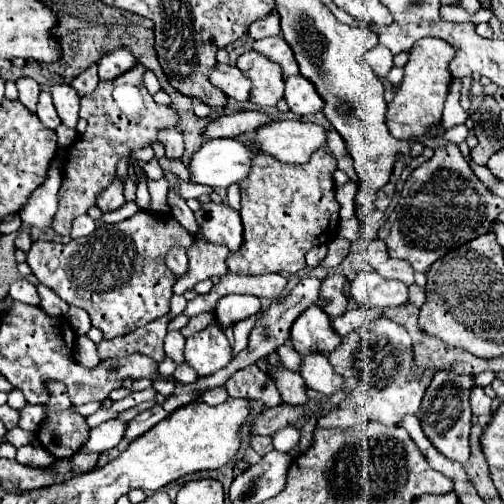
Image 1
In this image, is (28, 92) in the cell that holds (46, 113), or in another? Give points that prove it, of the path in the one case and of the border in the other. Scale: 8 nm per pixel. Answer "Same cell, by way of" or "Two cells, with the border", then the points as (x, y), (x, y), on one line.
Two cells, with the border (36, 114), (39, 96), (43, 88)

